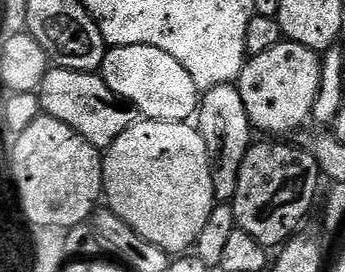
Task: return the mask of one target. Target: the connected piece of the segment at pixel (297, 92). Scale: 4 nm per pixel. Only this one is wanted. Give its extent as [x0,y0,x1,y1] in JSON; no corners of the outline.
[239,41,321,137]

